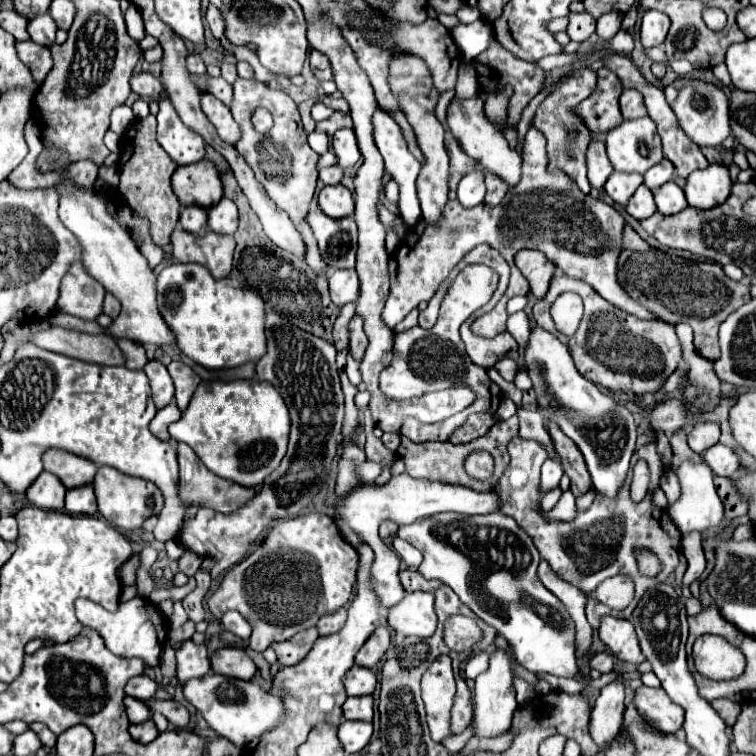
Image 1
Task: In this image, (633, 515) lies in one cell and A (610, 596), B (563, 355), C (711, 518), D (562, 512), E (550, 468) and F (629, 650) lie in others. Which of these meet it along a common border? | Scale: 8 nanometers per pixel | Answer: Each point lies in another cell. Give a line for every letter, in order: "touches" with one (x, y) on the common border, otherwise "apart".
A: touches (607, 605)
B: touches (623, 481)
C: touches (673, 521)
D: touches (559, 520)
E: touches (539, 476)
F: touches (612, 617)

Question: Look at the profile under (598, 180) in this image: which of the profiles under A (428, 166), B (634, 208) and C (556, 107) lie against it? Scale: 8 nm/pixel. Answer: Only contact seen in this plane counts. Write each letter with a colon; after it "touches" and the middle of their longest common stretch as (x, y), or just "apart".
A: apart
B: apart
C: touches (585, 165)

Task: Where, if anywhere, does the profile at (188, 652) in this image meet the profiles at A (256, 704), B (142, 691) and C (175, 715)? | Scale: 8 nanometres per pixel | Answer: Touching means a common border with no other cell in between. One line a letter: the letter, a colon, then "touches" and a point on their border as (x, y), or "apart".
A: touches (195, 677)
B: apart
C: apart

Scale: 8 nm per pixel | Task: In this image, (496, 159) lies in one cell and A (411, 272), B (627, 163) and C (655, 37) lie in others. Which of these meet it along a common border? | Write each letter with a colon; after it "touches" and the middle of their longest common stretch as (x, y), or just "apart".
A: touches (520, 173)
B: apart
C: apart

